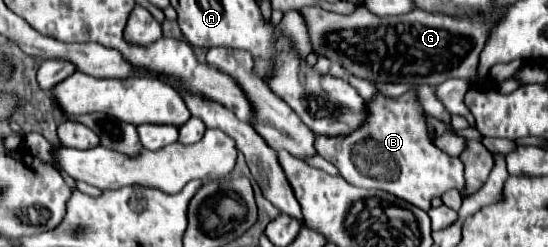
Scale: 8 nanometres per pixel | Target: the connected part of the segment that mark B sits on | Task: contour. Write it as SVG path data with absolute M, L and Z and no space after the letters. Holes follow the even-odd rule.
M406 93L398 99L378 95L368 101L368 105L372 107L372 119L368 119L360 131L354 131L344 139L316 139L318 155L334 163L348 183L392 193L424 211L430 209L430 199L442 197L450 189L460 193L466 189L462 159L450 157L430 141L422 115L424 111L414 93ZM362 163L368 171L362 169Z

